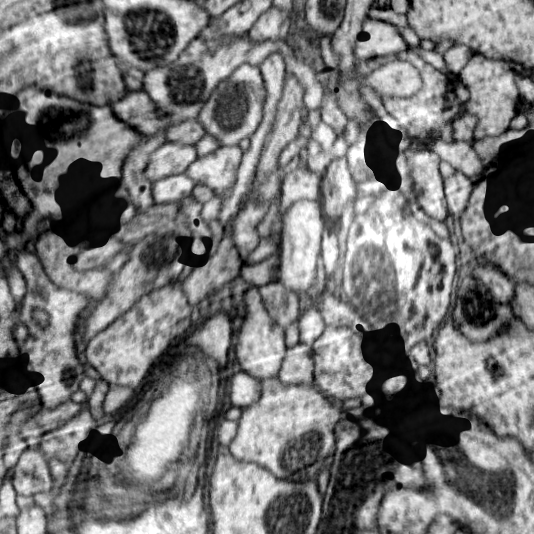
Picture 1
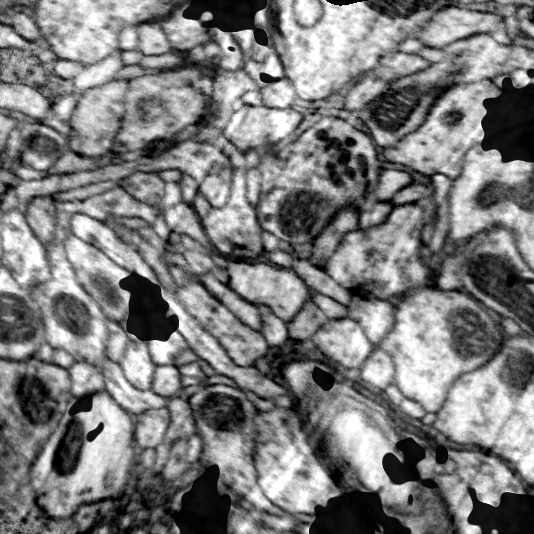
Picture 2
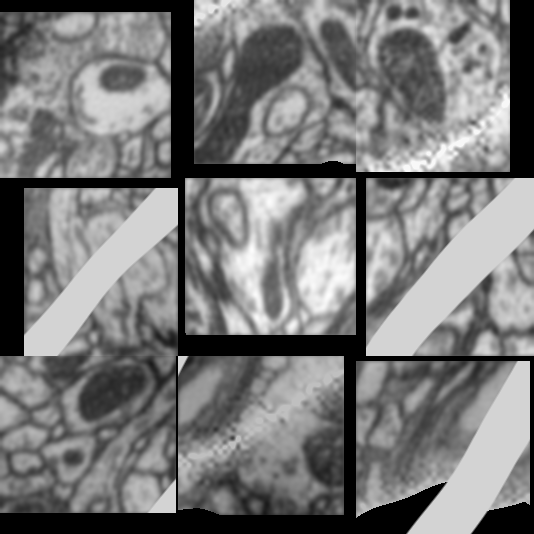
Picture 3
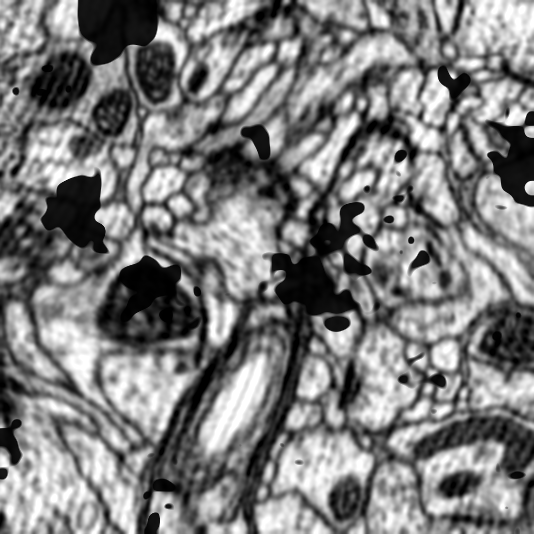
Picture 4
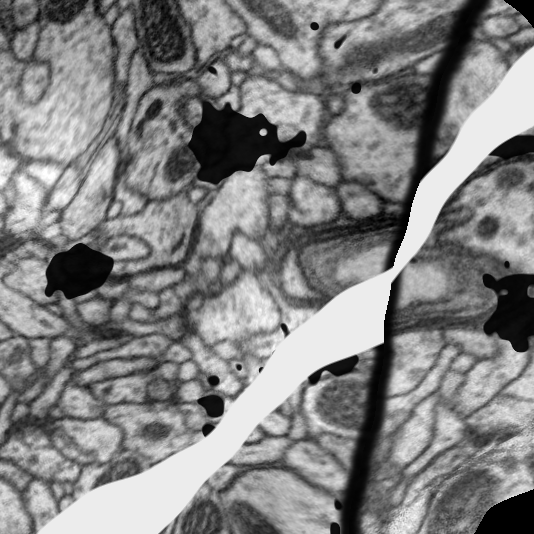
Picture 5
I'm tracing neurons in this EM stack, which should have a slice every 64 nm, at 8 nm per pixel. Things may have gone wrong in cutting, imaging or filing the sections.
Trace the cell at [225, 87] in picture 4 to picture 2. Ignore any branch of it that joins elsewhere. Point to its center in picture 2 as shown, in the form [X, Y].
[41, 216]

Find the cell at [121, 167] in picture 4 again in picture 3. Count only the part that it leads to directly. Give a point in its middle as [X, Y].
[32, 392]

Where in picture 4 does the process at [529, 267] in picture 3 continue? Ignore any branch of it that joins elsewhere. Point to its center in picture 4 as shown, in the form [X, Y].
[316, 346]

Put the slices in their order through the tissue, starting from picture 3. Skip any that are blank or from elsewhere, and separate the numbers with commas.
3, 1, 2, 5, 4

